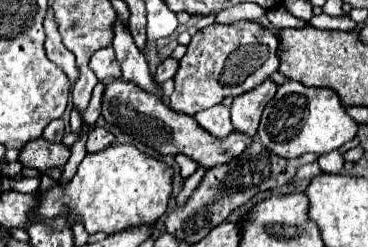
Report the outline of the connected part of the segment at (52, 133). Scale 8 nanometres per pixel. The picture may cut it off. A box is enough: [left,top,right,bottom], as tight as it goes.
[41,119,63,141]

